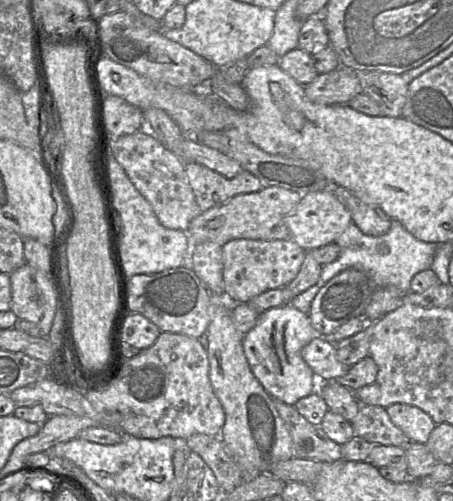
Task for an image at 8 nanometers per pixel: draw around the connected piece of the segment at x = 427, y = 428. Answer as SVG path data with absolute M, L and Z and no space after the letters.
M395 403L386 408L391 421L412 441L426 444L436 426L432 418L417 406Z

